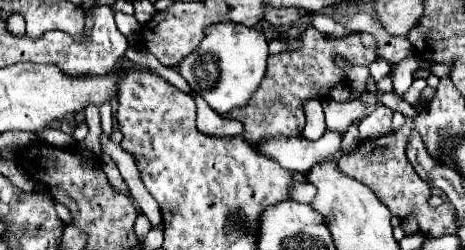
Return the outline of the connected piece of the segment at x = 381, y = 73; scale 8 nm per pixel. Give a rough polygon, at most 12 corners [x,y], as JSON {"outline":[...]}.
{"outline":[[375,61],[371,64],[371,76],[382,79],[391,70],[389,63]]}

